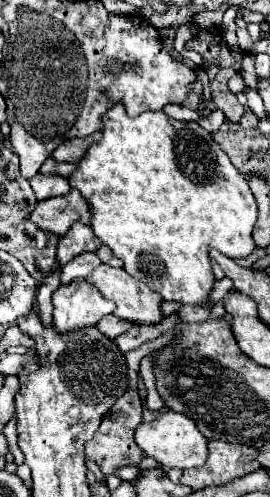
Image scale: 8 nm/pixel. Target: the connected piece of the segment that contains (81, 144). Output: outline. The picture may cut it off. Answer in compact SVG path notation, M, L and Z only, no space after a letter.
M97 131L97 133L93 133L93 135L85 137L85 139L71 139L71 141L67 141L67 143L61 143L61 145L51 153L51 159L55 159L55 161L67 161L67 163L77 163L77 159L81 159L83 151L85 151L91 143L95 143L95 141L99 141L99 139L101 139L101 133Z

